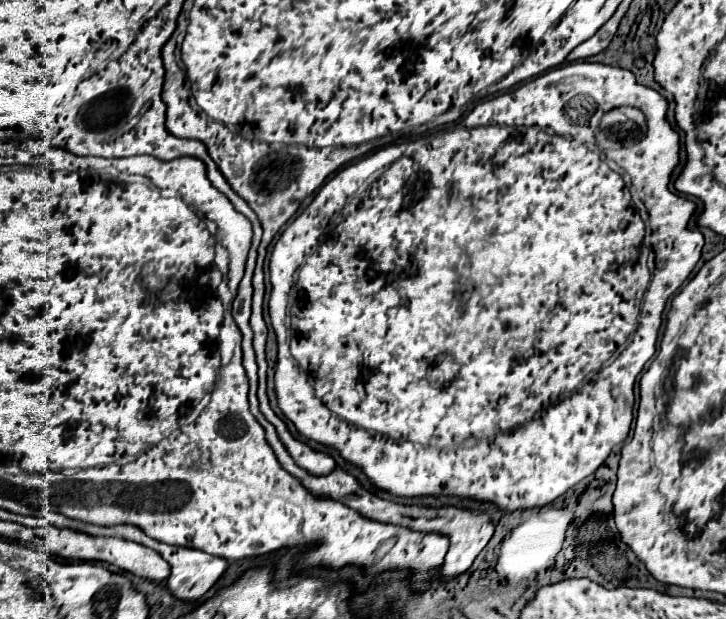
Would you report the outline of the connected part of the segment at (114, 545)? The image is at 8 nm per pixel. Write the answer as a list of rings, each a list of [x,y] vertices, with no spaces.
[[[64,528],[64,556],[60,558],[70,558],[70,560],[102,560],[108,564],[114,564],[116,568],[124,570],[124,572],[132,572],[136,576],[148,578],[152,582],[158,584],[166,584],[168,574],[170,574],[170,566],[168,562],[152,548],[146,548],[138,542],[130,542],[130,540],[122,540],[122,538],[104,538],[104,536],[90,536],[84,532],[76,532],[70,528]]]

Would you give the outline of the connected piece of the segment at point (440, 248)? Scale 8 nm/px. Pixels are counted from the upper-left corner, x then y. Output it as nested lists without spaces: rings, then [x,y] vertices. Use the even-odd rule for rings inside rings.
[[[590,62],[564,64],[562,68],[548,70],[546,74],[524,82],[520,88],[502,92],[492,100],[478,104],[462,119],[462,128],[446,130],[430,138],[426,146],[420,146],[414,152],[406,152],[408,144],[391,144],[346,166],[332,180],[328,180],[310,202],[310,206],[282,232],[270,256],[272,296],[269,299],[269,315],[276,328],[278,347],[274,376],[276,396],[280,410],[286,414],[288,420],[294,422],[296,430],[310,440],[340,450],[340,454],[348,462],[364,470],[364,474],[372,480],[376,488],[384,488],[396,496],[456,494],[482,502],[492,502],[500,510],[518,510],[546,506],[568,488],[590,476],[606,460],[612,449],[626,440],[630,432],[628,404],[634,404],[636,376],[656,352],[656,338],[662,326],[662,312],[668,298],[690,276],[696,262],[700,260],[700,250],[704,246],[704,236],[698,230],[688,230],[690,216],[696,208],[694,202],[668,192],[670,172],[678,164],[680,146],[678,134],[666,120],[666,110],[666,100],[656,90],[640,86],[630,70]],[[616,106],[636,106],[644,112],[644,116],[648,116],[646,140],[640,140],[634,146],[620,148],[618,152],[604,152],[622,170],[626,170],[640,194],[640,200],[648,210],[649,231],[645,236],[644,222],[630,200],[630,192],[624,186],[624,180],[614,170],[610,170],[606,162],[600,160],[596,140],[590,146],[572,138],[594,136],[594,130],[600,124],[602,116]],[[642,238],[643,245],[648,247],[654,256],[654,263],[648,263],[652,273],[650,286],[648,268],[636,268],[642,254]],[[626,342],[628,348],[618,354],[618,350],[626,346]],[[614,354],[618,354],[616,364],[606,366],[606,362],[614,358]]]

